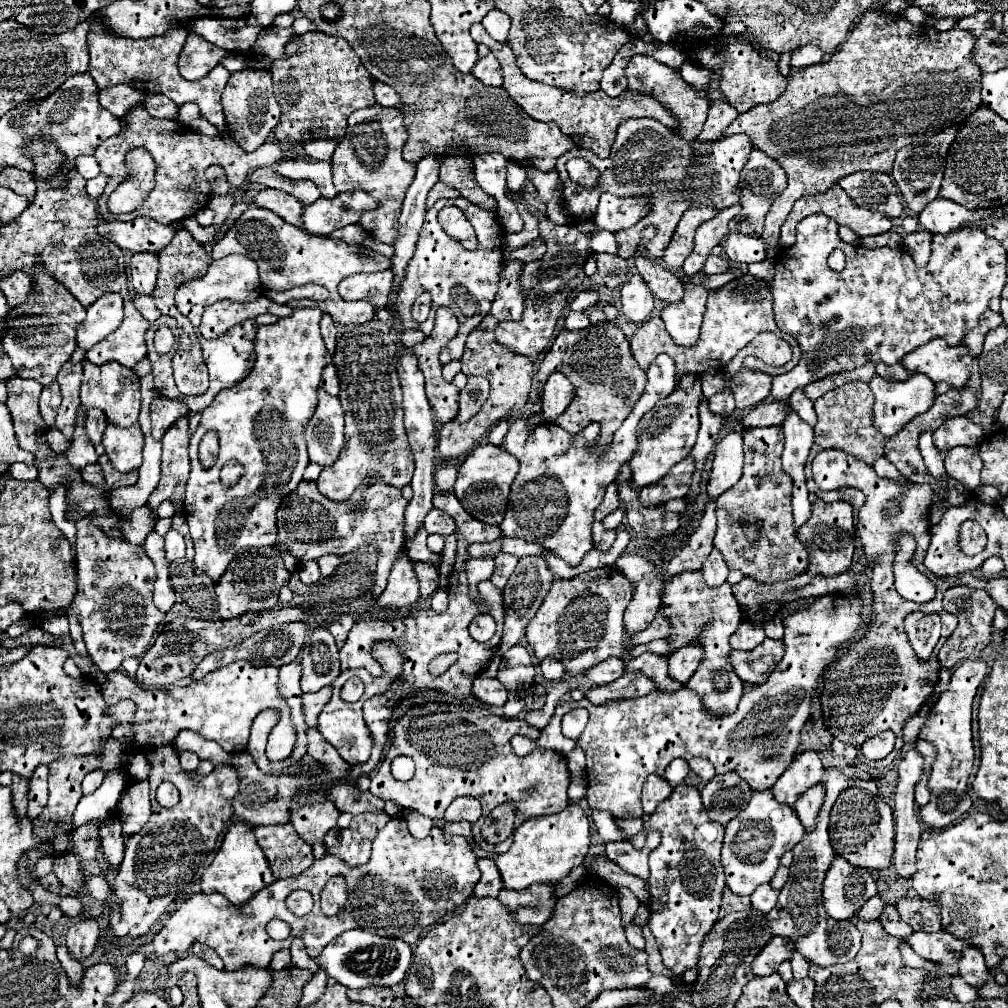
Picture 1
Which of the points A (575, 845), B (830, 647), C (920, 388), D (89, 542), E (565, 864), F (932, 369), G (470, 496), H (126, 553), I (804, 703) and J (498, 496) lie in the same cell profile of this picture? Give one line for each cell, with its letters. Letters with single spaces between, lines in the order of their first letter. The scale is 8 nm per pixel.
A E
B I
C
D H
F
G J

